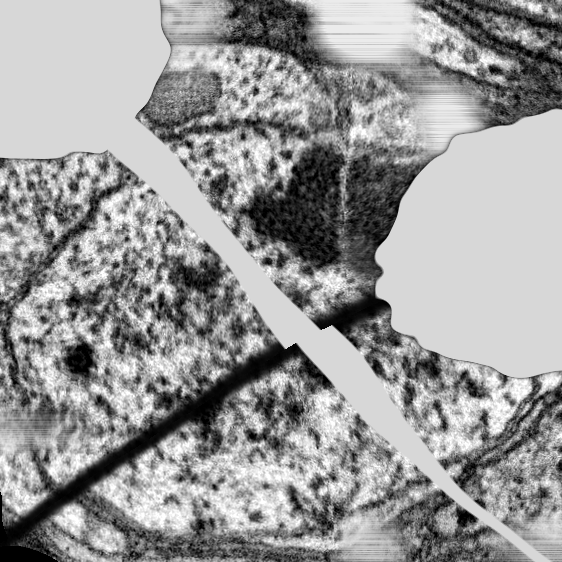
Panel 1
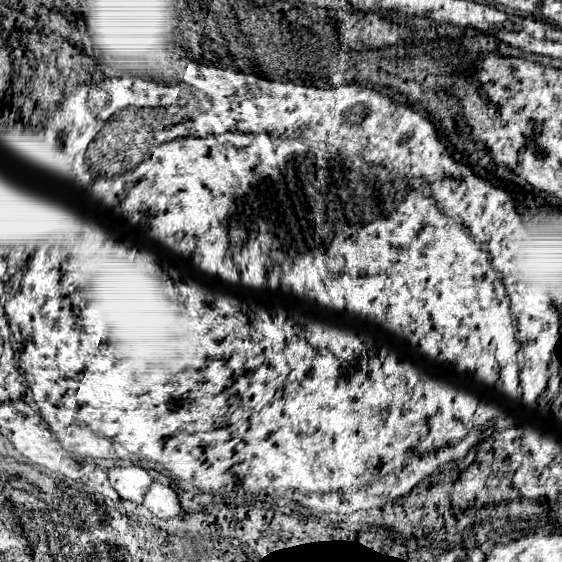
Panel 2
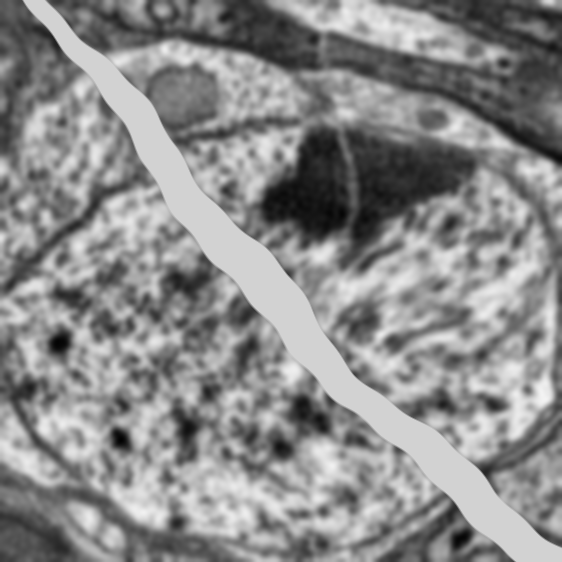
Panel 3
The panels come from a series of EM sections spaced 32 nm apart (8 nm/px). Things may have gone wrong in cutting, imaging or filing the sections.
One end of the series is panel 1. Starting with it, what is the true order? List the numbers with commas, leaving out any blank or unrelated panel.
1, 3, 2

